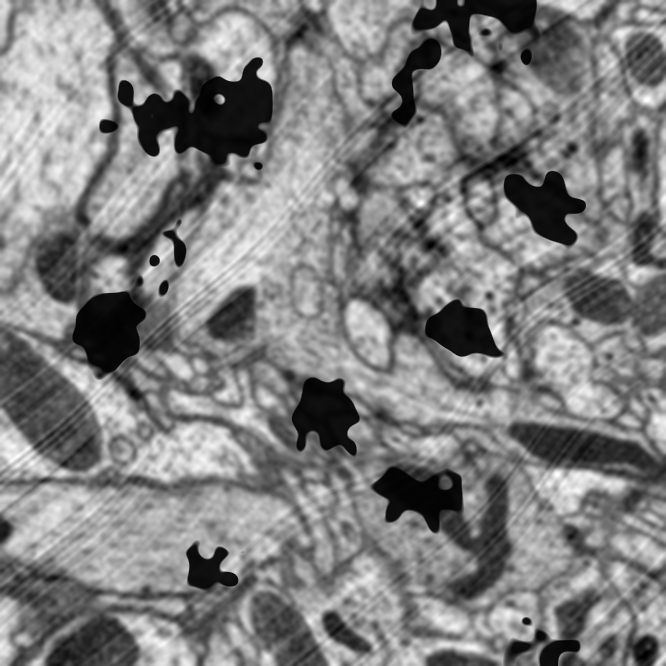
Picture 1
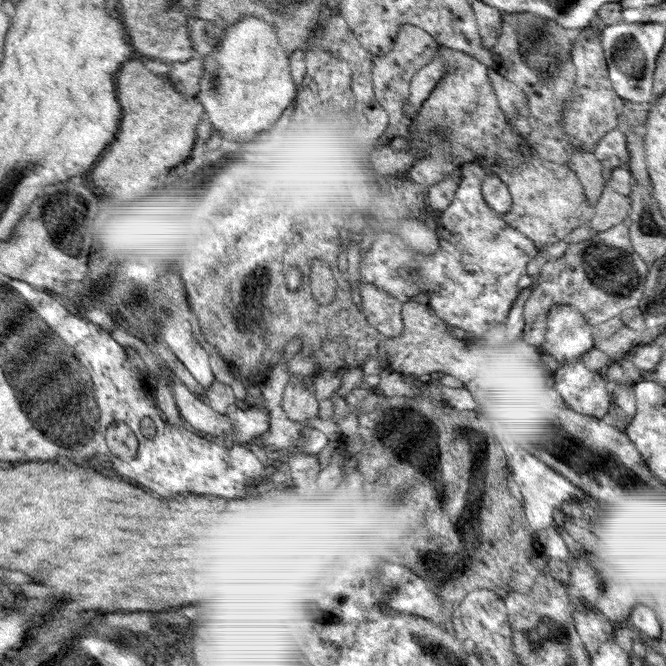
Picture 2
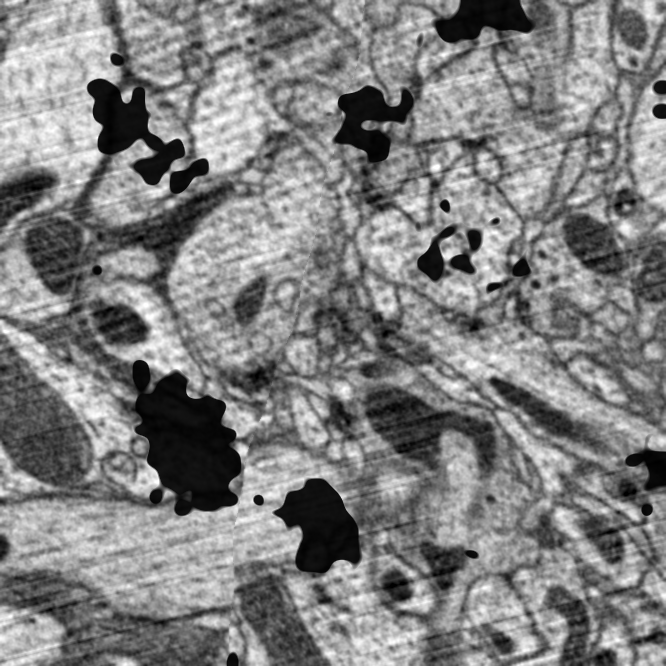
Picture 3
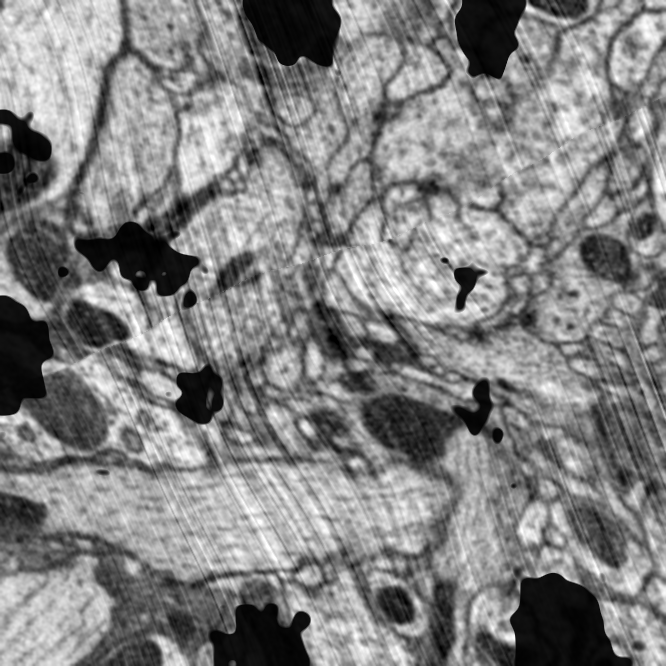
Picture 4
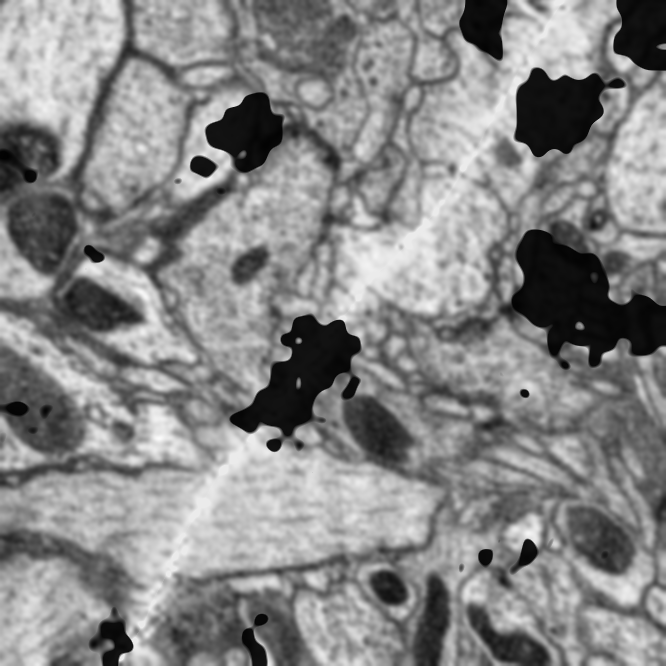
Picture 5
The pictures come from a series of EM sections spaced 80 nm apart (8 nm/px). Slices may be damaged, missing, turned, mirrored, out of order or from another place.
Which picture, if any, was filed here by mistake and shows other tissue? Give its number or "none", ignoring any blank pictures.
none

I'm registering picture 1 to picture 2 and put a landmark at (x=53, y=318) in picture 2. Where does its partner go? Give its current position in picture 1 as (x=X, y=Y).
(x=47, y=359)

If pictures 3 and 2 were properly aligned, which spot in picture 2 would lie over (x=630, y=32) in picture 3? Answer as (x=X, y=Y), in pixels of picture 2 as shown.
(x=623, y=58)

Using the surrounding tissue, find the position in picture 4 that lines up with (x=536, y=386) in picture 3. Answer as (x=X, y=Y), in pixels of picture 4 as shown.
(x=544, y=383)

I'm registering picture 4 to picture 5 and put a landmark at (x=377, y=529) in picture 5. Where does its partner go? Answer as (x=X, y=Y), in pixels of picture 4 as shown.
(x=386, y=536)

